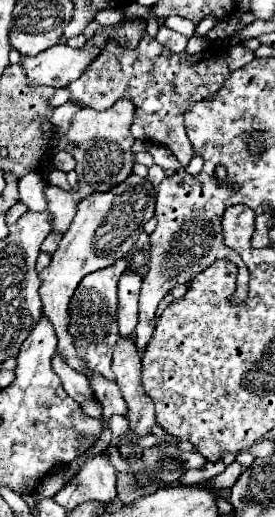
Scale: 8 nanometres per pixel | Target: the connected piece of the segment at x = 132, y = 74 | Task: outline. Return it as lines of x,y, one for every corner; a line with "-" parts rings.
143,32
143,38
135,50
123,50
119,42
107,42
99,58
95,58
95,62
91,62
91,66
87,66
87,70
75,82
69,82
67,88
71,90
71,100
81,102
93,110
107,110
117,100
123,100
123,98
131,100
135,104
135,120
131,124
131,134
137,140
169,148
175,154
175,158
181,162
181,166
187,166
189,160
195,156
195,152
185,134
183,114
187,112
187,106
205,98
213,98
217,94
217,90
223,86
221,82
225,82
225,78
229,78
229,74
235,70
235,54
245,54
245,46
207,48
197,54
187,54
187,52
175,54
167,50
163,44
159,44
157,38

